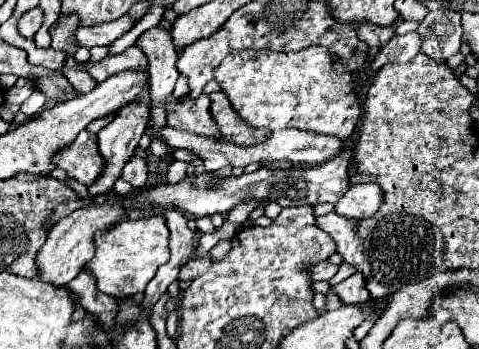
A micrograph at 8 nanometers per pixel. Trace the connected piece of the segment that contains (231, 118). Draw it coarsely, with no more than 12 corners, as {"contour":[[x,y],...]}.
{"contour":[[210,93],[210,111],[220,139],[256,145],[268,129],[248,127],[224,93]]}

